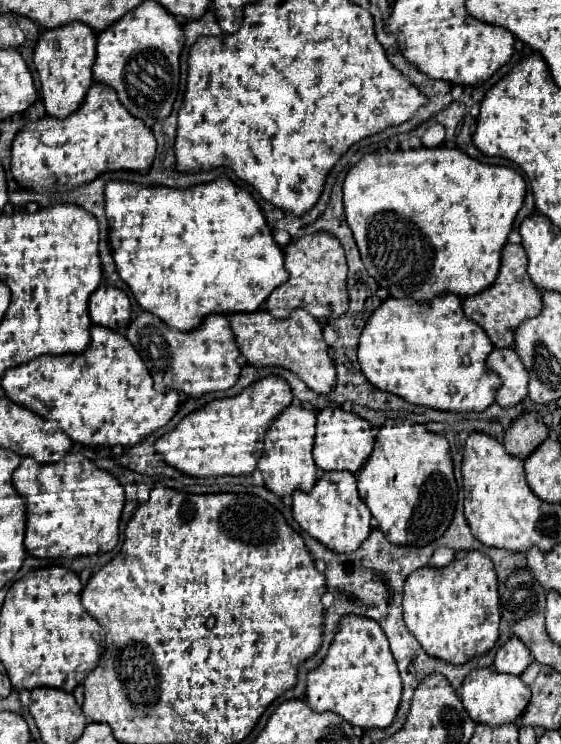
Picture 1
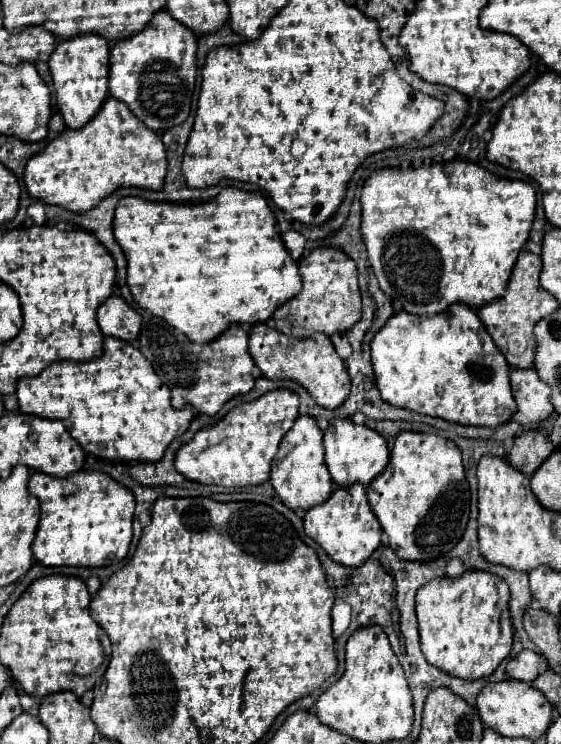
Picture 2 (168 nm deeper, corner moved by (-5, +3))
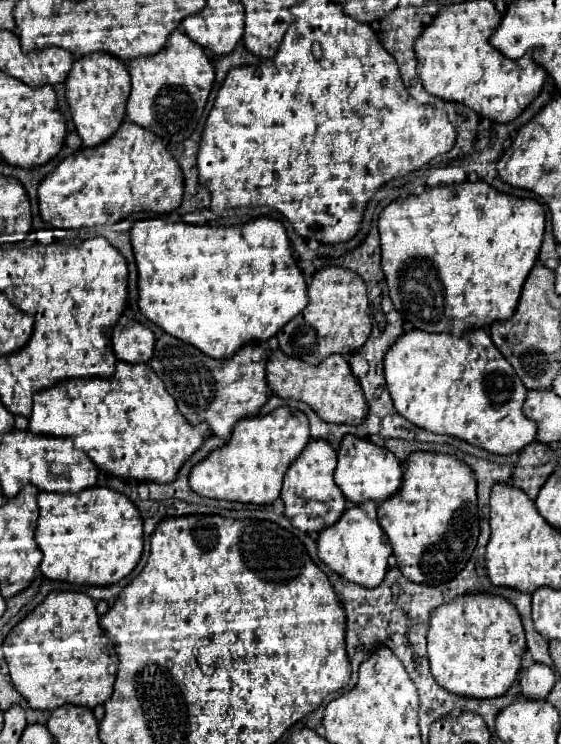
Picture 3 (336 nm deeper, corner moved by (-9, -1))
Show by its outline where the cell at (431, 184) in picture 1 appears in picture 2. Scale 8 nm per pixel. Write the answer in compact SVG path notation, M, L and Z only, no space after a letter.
M458 159L450 161L450 163L436 163L430 167L418 167L418 169L408 169L408 171L382 169L382 171L376 171L366 181L366 185L362 189L362 237L364 237L366 249L368 249L370 265L374 269L378 283L380 283L380 289L394 301L394 305L398 305L400 311L424 315L424 317L426 315L438 315L454 303L462 303L462 305L468 305L472 309L480 309L482 305L502 297L502 293L506 293L506 281L510 279L514 261L518 259L518 253L522 251L522 247L526 245L526 241L530 237L534 215L536 215L536 193L534 193L530 183L500 179L500 177L484 171L476 163L458 161Z

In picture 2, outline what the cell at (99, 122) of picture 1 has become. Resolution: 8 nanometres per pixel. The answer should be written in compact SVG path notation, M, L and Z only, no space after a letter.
M110 97L90 123L86 123L78 131L64 129L54 141L48 143L48 147L42 153L32 157L26 165L24 181L26 181L28 193L34 199L46 205L64 207L72 213L88 213L102 199L110 197L110 193L114 193L120 187L140 187L140 189L160 191L164 187L166 167L168 167L168 161L166 161L166 151L160 135L146 129L146 125L142 125L142 121L138 121L138 117L134 117L134 113L130 113L130 109L122 105L122 101L114 101L114 97Z

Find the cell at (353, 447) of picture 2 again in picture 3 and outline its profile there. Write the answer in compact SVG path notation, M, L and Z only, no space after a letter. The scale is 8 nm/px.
M346 435L338 449L338 465L334 471L334 479L350 503L362 503L368 499L384 501L398 491L402 481L402 465L392 451L378 447L368 439Z

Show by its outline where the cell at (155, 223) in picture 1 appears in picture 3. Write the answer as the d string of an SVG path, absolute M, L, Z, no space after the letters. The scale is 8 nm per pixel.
M146 217L146 219L134 221L134 225L130 229L130 241L132 241L136 265L138 265L138 293L140 293L138 307L140 307L140 311L152 323L160 325L166 333L170 333L172 337L178 337L178 339L194 345L196 349L202 349L206 355L210 355L214 359L222 359L222 357L228 357L230 353L236 353L242 345L246 345L246 341L266 341L266 339L270 339L272 335L278 333L278 329L282 325L286 325L292 317L296 317L308 305L304 275L302 275L300 267L296 265L294 255L290 253L290 241L288 241L286 229L278 219L258 217L258 219L252 219L252 221L242 223L242 225L220 227L220 225L210 225L210 223L206 223L206 225L190 225L190 223L182 223L182 221L170 223L162 217Z

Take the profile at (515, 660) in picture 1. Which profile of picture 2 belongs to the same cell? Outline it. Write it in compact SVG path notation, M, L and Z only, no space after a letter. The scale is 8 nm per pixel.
M522 651L518 657L508 661L506 673L510 679L532 683L540 675L540 655L534 651Z

